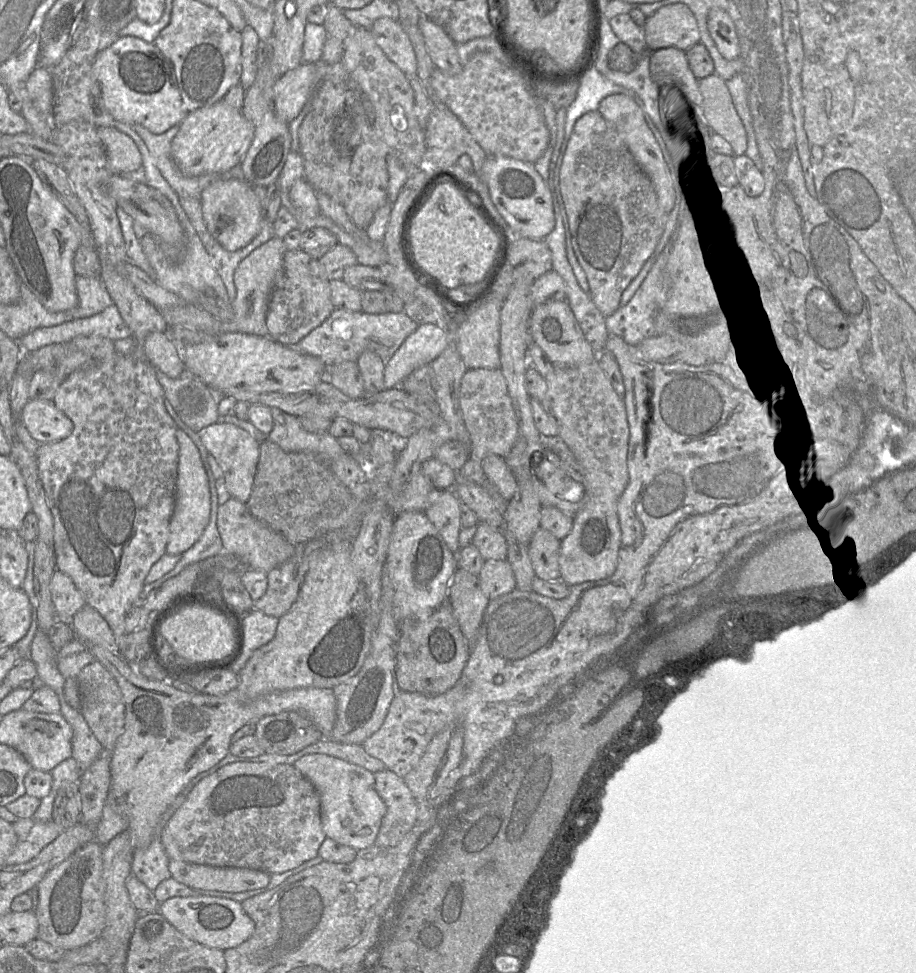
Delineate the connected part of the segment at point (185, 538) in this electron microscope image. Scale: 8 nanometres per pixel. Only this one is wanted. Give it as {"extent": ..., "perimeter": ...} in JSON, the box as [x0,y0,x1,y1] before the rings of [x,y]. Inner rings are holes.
{"extent":[166,429,211,555],"perimeter":[[[177,429],[176,438],[179,445],[179,462],[175,506],[170,519],[166,546],[166,554],[169,555],[182,555],[197,542],[209,522],[211,510],[209,480],[200,452],[182,430]]]}

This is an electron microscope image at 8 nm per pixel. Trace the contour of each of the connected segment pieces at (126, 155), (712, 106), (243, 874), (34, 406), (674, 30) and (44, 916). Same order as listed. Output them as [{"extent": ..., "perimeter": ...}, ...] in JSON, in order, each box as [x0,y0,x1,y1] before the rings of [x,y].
[{"extent":[97,127,142,175],"perimeter":[[[97,127],[106,153],[107,165],[114,175],[128,175],[142,165],[142,158],[135,142],[115,128]]]},{"extent":[699,73,747,159],"perimeter":[[[714,73],[699,80],[699,87],[705,100],[707,130],[712,138],[725,141],[735,159],[747,156],[747,135],[726,81]]]},{"extent":[169,860,270,893],"perimeter":[[[169,860],[171,877],[192,889],[238,893],[265,888],[270,874],[248,868],[215,867]]]},{"extent":[20,399,74,445],"perimeter":[[[29,399],[20,419],[40,445],[59,442],[70,436],[74,428],[71,419],[50,400]]]},{"extent":[645,3,701,52],"perimeter":[[[674,3],[647,17],[645,39],[651,51],[675,47],[687,52],[701,43],[697,19],[687,4]]]},{"extent":[37,840,106,951],"perimeter":[[[96,840],[78,848],[38,884],[37,938],[69,951],[99,938],[106,920],[103,845]]]}]

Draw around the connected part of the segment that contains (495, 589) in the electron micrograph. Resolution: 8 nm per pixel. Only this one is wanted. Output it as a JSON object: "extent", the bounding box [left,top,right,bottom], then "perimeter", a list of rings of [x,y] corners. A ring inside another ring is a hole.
{"extent":[478,560,516,599],"perimeter":[[[486,560],[478,573],[479,586],[489,599],[495,599],[515,589],[516,581],[509,562]]]}

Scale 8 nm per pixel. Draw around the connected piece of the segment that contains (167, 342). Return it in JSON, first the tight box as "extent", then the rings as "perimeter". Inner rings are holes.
{"extent":[144,333,186,378],"perimeter":[[[150,333],[145,339],[144,349],[155,369],[171,378],[180,377],[186,370],[180,348],[170,334]]]}

